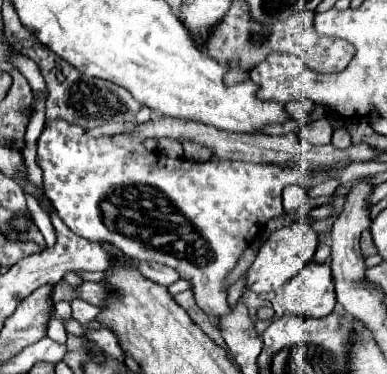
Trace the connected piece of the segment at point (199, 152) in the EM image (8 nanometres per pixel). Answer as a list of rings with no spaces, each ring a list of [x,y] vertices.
[[[180,140],[182,148],[184,148],[184,158],[188,160],[208,160],[212,156],[212,150],[206,148],[204,144],[196,144],[192,140]]]

